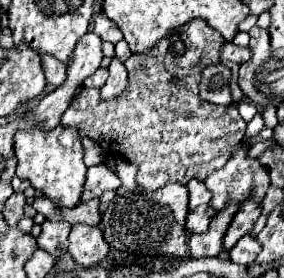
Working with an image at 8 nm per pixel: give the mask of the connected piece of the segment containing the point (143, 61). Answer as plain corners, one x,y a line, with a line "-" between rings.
189,21
187,25
182,25
178,29
180,39
185,45
184,53
177,55
170,49
170,41
162,39
159,44
150,51
148,55
131,55
125,63
129,71
129,85
127,89
113,99
102,101
100,91
96,88
84,88
77,91
77,99
71,103
67,113
61,117
61,125
75,127
79,129
81,137
89,137
95,143
99,143
109,155
127,159
131,163
137,163
139,173
137,173
137,183
147,189
159,189
167,181
177,181
187,185
191,179
201,179
209,177
213,171
221,169
237,149
237,145
245,137
245,127
247,123
241,119
237,105
231,107
217,107
207,101
201,101
197,93
197,83
201,81
201,71
207,65
219,63
221,47
225,39
219,35
219,31
211,29
205,21

